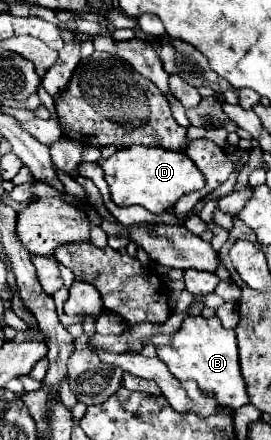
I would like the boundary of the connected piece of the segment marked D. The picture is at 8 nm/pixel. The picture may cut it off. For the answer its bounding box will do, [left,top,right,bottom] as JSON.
[97,146,205,214]

